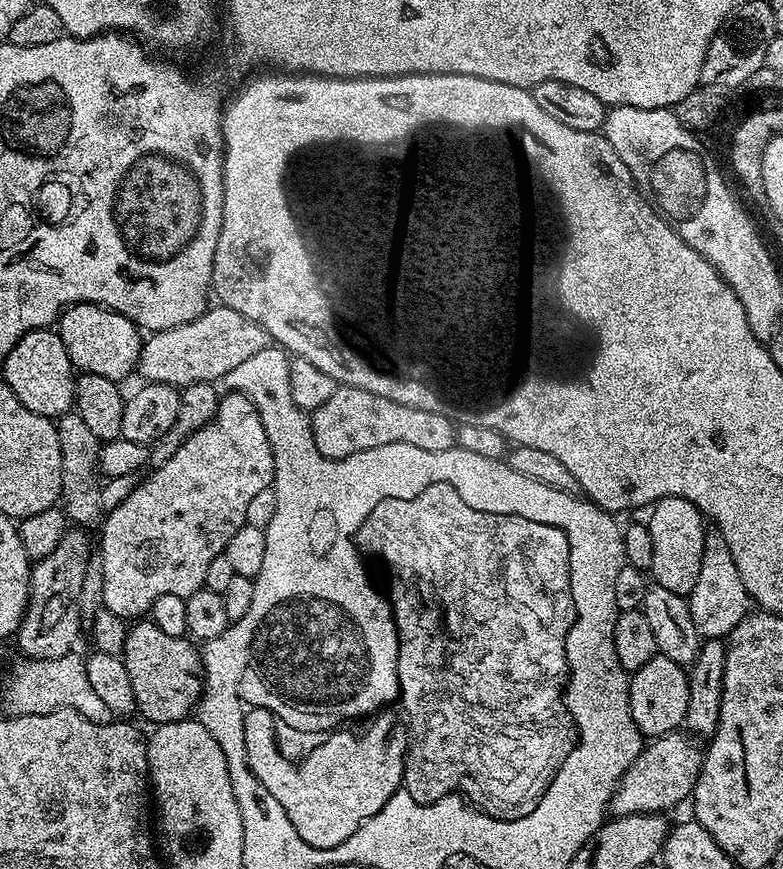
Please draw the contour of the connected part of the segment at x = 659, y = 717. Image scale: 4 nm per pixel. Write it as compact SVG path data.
M657 654L639 668L637 672L631 673L628 688L628 708L630 718L636 723L636 729L640 731L641 737L659 738L675 733L676 727L682 725L688 719L688 703L690 702L689 673L685 665L666 658L663 654Z

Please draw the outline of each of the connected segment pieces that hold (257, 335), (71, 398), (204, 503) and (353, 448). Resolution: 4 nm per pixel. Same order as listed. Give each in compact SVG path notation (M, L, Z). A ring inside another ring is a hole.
M223 306L209 307L197 320L191 320L185 324L179 324L168 328L165 332L149 335L141 343L138 361L139 371L144 374L147 381L157 384L171 384L173 386L187 386L190 384L202 384L216 382L216 379L227 377L229 370L235 364L247 359L249 356L265 347L266 333L260 325L247 320L242 314L238 314L233 308Z
M38 338L32 349L20 351L4 370L12 383L11 395L15 396L26 410L34 410L34 414L45 418L59 418L71 413L76 398L76 376L74 365L68 357L65 341Z
M235 390L227 393L229 396L221 395L216 406L216 416L206 424L201 424L195 430L196 433L189 438L185 444L180 444L176 448L176 453L150 476L151 487L147 491L148 496L156 496L156 500L144 500L144 516L140 516L140 524L136 524L136 532L132 532L132 540L124 540L124 556L112 556L112 532L108 532L108 563L102 566L101 598L102 604L107 611L116 618L121 616L132 616L130 618L140 618L151 609L154 603L162 594L172 594L174 596L189 597L199 593L205 587L204 579L208 576L208 563L212 560L212 539L235 518L239 512L244 512L252 504L255 496L260 496L268 487L271 489L272 476L276 472L276 459L272 456L272 444L268 441L266 430L262 426L262 418L258 414L256 405L253 404L249 396Z
M355 386L337 387L336 393L322 406L314 409L310 416L312 437L316 449L323 456L337 458L362 452L366 448L377 448L389 441L403 441L406 444L420 444L420 432L416 428L424 428L430 419L429 413L409 408L403 404L393 404L391 400L375 396Z

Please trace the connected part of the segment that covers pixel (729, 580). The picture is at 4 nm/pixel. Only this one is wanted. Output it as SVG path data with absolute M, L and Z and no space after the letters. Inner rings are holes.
M713 534L705 539L704 553L700 562L700 573L692 584L692 593L687 593L686 596L688 609L694 618L694 626L701 637L727 637L727 632L735 633L749 619L748 607L753 607L754 601L738 574L723 536Z

